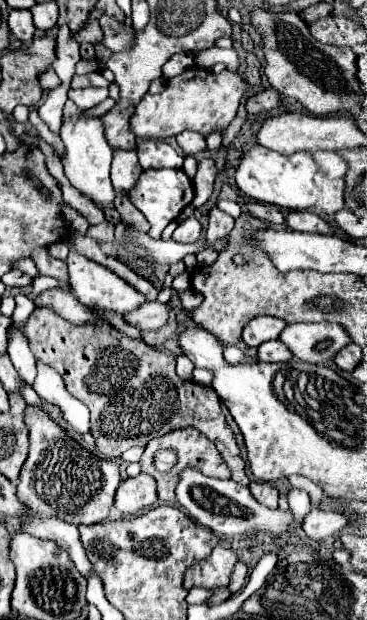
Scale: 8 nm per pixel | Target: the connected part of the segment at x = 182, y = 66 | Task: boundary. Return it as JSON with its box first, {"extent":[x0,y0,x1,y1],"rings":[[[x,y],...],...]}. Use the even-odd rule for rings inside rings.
{"extent":[162,54,194,80],"rings":[[[174,54],[163,66],[162,77],[166,80],[181,74],[187,68],[194,66],[193,54]]]}

